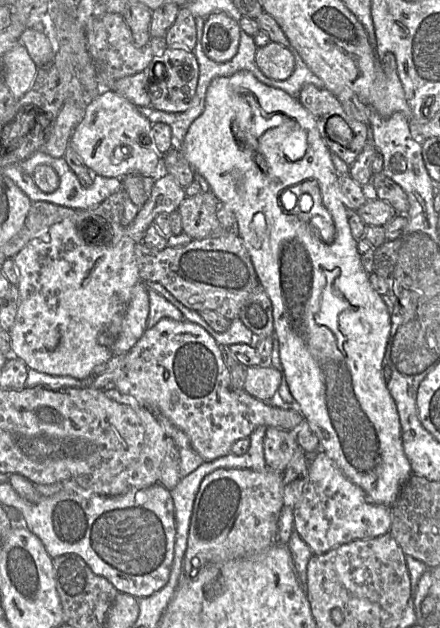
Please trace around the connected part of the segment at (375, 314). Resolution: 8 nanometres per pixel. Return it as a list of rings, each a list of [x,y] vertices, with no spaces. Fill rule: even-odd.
[[[243,70],[229,77],[217,77],[212,80],[206,92],[204,110],[190,125],[180,150],[194,172],[202,175],[208,181],[210,191],[216,196],[218,201],[228,207],[235,216],[236,233],[244,242],[257,278],[272,303],[274,335],[279,341],[280,359],[288,387],[296,400],[296,407],[317,435],[320,441],[320,450],[323,450],[336,463],[350,481],[365,492],[372,503],[392,506],[402,486],[413,472],[403,449],[402,429],[397,407],[388,390],[382,370],[384,355],[392,328],[391,315],[382,296],[372,287],[368,278],[369,274],[362,266],[357,248],[358,240],[355,240],[352,236],[347,217],[347,208],[341,202],[338,185],[340,174],[338,174],[332,162],[330,149],[321,138],[314,117],[301,104],[299,99],[290,96],[281,89],[260,82],[252,73]],[[305,180],[315,180],[320,189],[322,203],[331,215],[335,227],[336,233],[332,243],[323,242],[321,237],[312,232],[310,228],[311,218],[307,222],[302,220],[295,213],[286,211],[281,201],[279,201],[279,196],[285,189]]]

